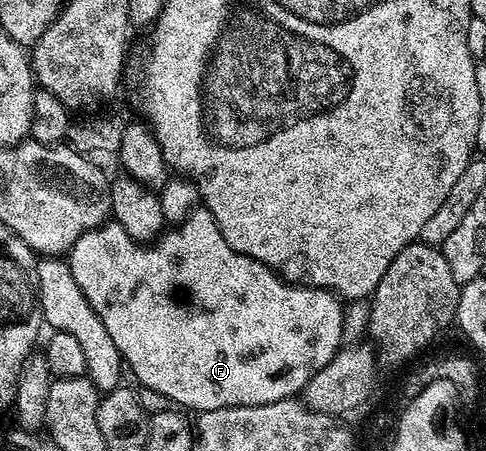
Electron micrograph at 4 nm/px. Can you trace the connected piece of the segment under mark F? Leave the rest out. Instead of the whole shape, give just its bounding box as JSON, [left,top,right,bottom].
[67,206,345,414]

